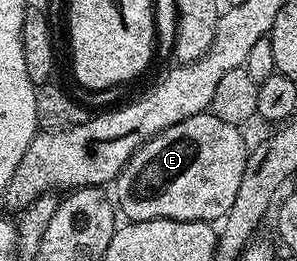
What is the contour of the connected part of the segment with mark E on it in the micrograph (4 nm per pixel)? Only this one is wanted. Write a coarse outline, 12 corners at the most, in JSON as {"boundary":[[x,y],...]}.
{"boundary":[[211,112],[150,138],[116,179],[123,219],[217,223],[248,145]]}

